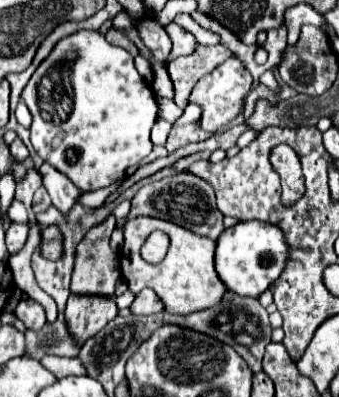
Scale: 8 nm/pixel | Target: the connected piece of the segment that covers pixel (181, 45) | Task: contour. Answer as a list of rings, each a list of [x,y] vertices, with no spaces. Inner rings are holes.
[[[170,23],[168,29],[170,29],[170,37],[172,37],[174,47],[172,47],[172,53],[170,53],[170,57],[166,59],[166,63],[170,63],[170,61],[176,59],[176,57],[190,55],[190,51],[192,51],[192,53],[196,51],[198,43],[196,43],[196,39],[194,39],[194,35],[192,35],[190,31],[186,31],[184,27],[180,27],[180,25],[176,25],[176,23]]]

